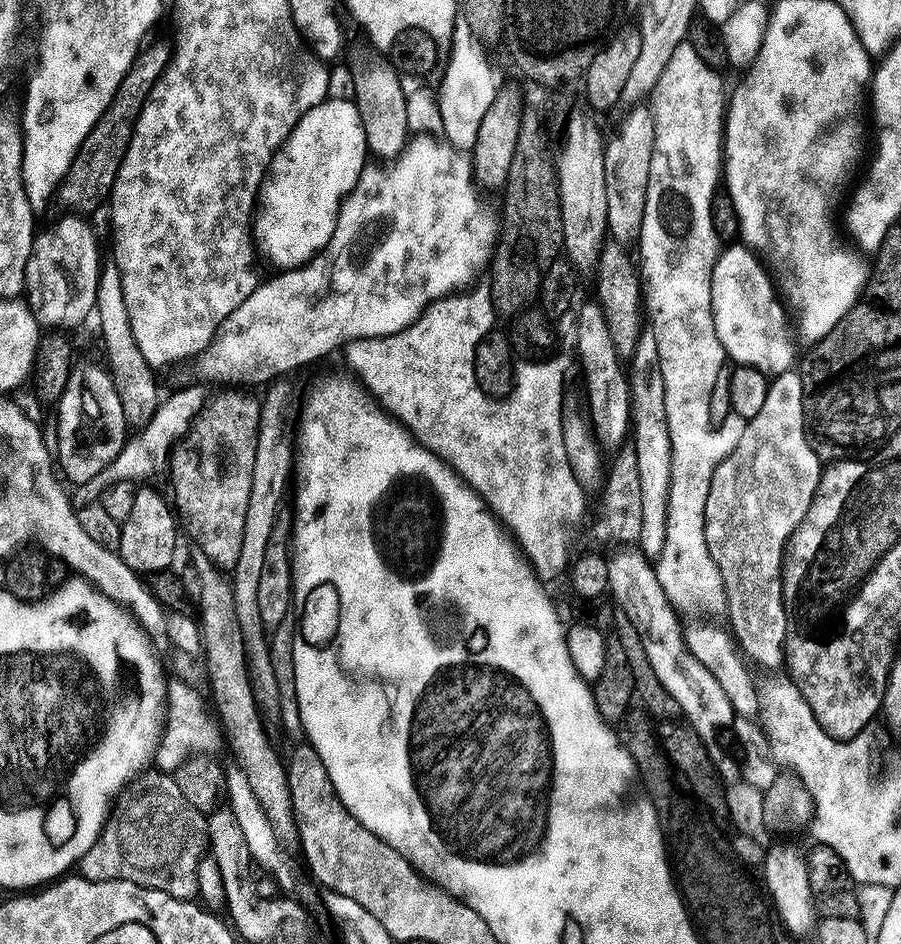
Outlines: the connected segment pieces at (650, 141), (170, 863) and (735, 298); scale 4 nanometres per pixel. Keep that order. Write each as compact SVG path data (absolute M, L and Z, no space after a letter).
M636 106L620 124L616 137L602 152L606 166L606 210L608 236L623 246L640 243L642 226L646 218L646 190L650 183L650 166L656 149L656 115L651 107Z
M159 770L141 774L115 797L103 832L90 852L79 862L79 875L92 883L125 880L144 889L164 891L174 899L195 901L195 896L200 892L200 851L206 848L201 825L200 828L196 825L196 819L197 813L183 798L172 774Z
M747 246L739 247L725 247L714 266L712 313L716 319L716 333L724 347L725 357L731 363L733 360L733 365L754 368L775 378L797 367L796 344L792 341L794 328L760 257Z

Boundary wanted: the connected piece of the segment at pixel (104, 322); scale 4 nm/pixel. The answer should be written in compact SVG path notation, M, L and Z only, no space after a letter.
M101 267L95 315L100 316L100 332L104 335L105 346L108 347L107 355L109 357L118 355L122 359L122 364L110 368L110 372L115 377L116 388L120 391L121 402L125 406L125 418L133 429L143 430L154 418L162 401L160 388L156 385L157 373L147 364L138 342L135 341L129 311L126 310L125 295L112 296L112 300L108 300L108 296L104 296L104 284L112 284L112 280L108 280L108 272Z

